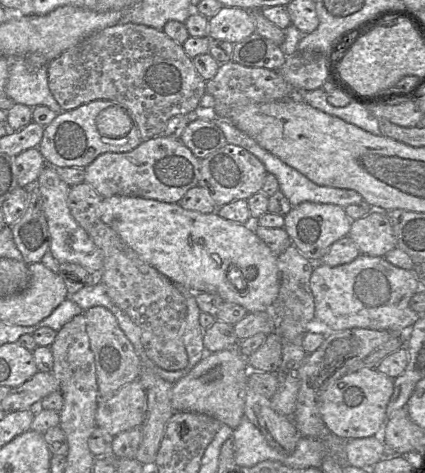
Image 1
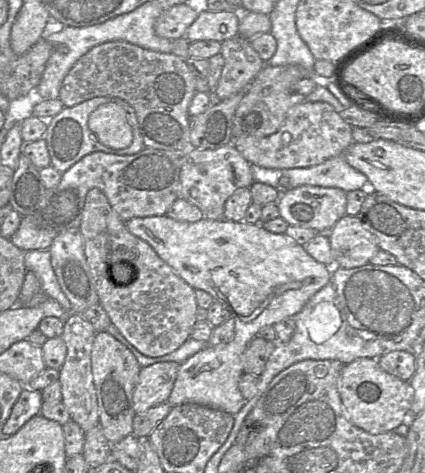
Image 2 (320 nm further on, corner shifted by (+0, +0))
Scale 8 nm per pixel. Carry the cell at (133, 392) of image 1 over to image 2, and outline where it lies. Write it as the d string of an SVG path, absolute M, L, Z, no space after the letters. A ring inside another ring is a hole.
M161 362L143 367L133 393L136 415L168 402L181 364Z

